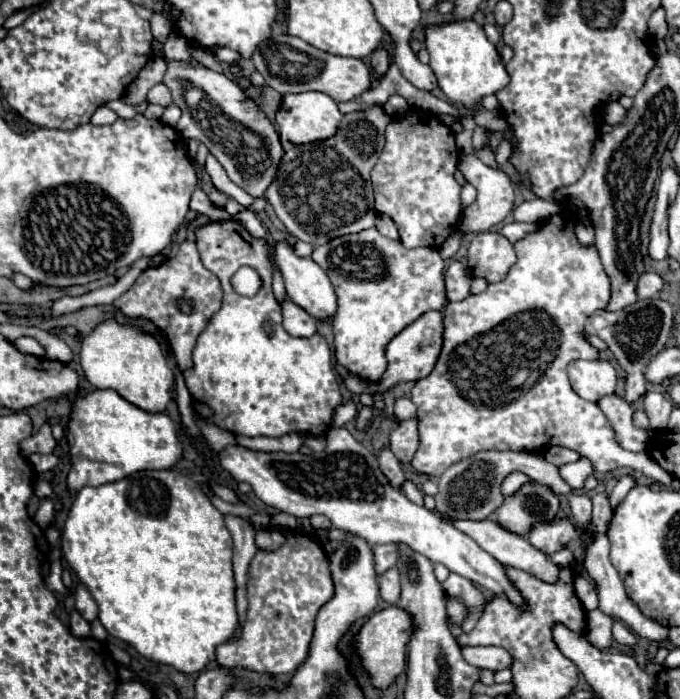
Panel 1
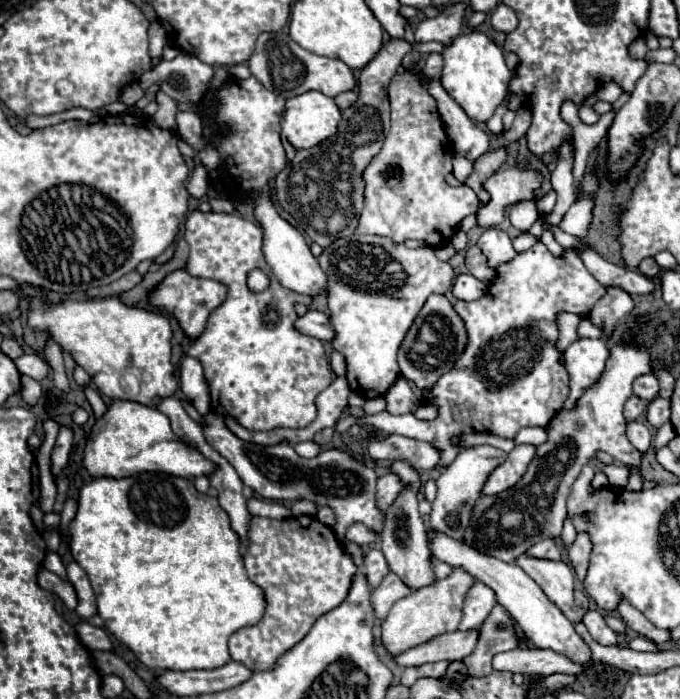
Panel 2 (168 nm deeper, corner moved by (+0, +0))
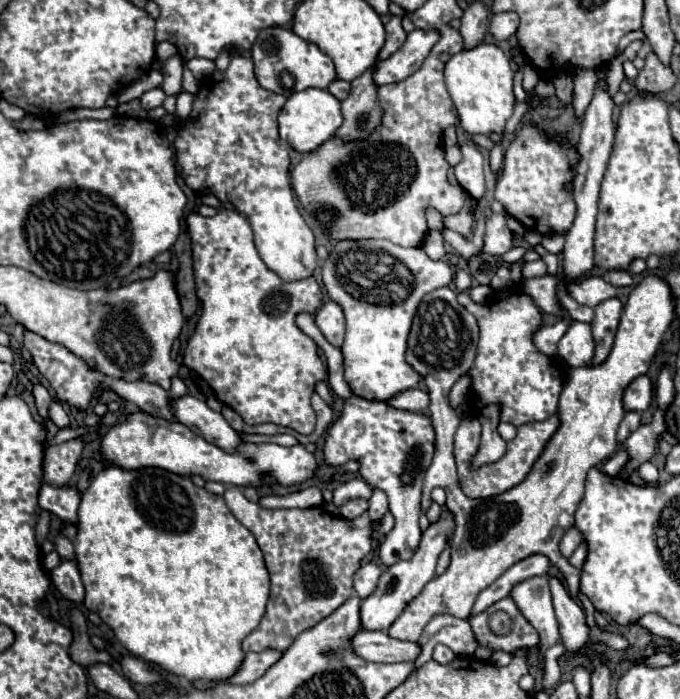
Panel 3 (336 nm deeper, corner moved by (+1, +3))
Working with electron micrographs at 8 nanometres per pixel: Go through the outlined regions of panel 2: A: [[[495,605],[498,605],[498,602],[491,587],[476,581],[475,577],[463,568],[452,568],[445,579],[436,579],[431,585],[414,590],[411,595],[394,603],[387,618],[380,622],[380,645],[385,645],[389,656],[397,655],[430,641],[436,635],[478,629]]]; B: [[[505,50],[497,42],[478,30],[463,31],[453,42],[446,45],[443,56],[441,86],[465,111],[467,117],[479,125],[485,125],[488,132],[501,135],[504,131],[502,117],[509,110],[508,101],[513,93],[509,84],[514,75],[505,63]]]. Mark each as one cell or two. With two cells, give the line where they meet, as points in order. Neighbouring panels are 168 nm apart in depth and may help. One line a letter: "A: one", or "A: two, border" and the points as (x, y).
A: two, border (476, 581), (468, 589), (464, 598), (461, 617), (457, 625), (458, 629)
B: two, border (509, 90), (497, 107), (485, 124)

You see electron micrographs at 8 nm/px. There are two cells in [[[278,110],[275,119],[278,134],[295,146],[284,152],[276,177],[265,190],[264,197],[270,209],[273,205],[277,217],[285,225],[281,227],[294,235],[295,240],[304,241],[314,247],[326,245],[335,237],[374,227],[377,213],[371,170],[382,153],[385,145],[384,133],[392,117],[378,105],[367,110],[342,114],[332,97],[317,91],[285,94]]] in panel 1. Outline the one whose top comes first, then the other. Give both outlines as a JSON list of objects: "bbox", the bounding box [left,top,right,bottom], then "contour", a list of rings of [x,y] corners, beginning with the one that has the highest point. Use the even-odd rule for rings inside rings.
[{"bbox":[275,91,344,146],"contour":[[[317,91],[285,94],[278,110],[275,119],[278,134],[280,134],[280,138],[291,141],[295,146],[333,137],[344,117],[332,97]]]},{"bbox":[264,105,392,247],"contour":[[[374,105],[367,110],[344,114],[333,137],[322,141],[296,145],[284,152],[276,177],[273,178],[264,197],[270,209],[275,209],[277,217],[285,226],[283,229],[294,235],[295,240],[304,241],[314,247],[326,245],[335,237],[358,233],[375,225],[374,193],[371,170],[375,167],[379,154],[385,145],[385,130],[392,121],[383,108]]]}]

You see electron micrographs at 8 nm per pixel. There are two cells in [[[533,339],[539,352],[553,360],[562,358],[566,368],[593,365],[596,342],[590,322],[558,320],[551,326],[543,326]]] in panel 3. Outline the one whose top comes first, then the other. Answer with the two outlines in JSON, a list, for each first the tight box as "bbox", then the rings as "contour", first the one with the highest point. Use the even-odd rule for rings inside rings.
[{"bbox":[533,320,571,360],"contour":[[[558,320],[551,326],[543,326],[541,330],[538,330],[533,336],[534,344],[537,346],[539,352],[546,354],[550,359],[556,360],[556,349],[558,341],[562,339],[562,336],[566,334],[571,321]]]},{"bbox":[556,321,596,368],"contour":[[[571,321],[566,334],[558,341],[556,356],[566,362],[566,368],[593,365],[596,342],[591,332],[591,323]]]}]

